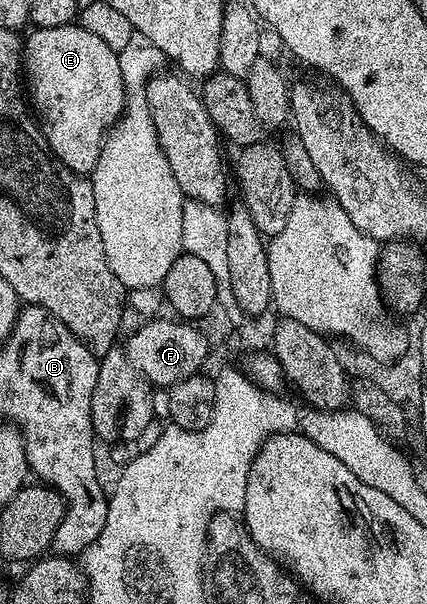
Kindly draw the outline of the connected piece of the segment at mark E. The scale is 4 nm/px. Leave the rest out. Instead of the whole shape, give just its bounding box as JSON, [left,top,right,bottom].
[22,22,126,176]

